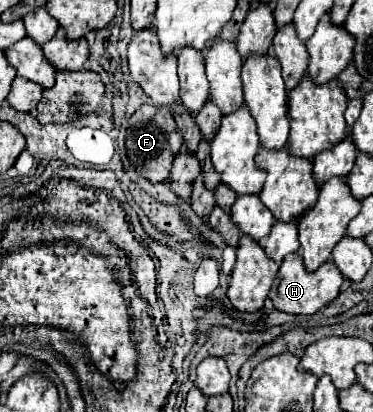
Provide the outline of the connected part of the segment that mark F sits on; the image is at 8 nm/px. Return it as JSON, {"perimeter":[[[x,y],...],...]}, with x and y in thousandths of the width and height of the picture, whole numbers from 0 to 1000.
{"perimeter":[[[381,255],[343,289],[338,381],[359,405],[359,415],[370,415],[402,444],[429,444],[450,434],[461,391],[483,371],[483,357],[488,357],[488,328],[472,323],[466,274],[456,265],[413,265],[413,255]]]}

